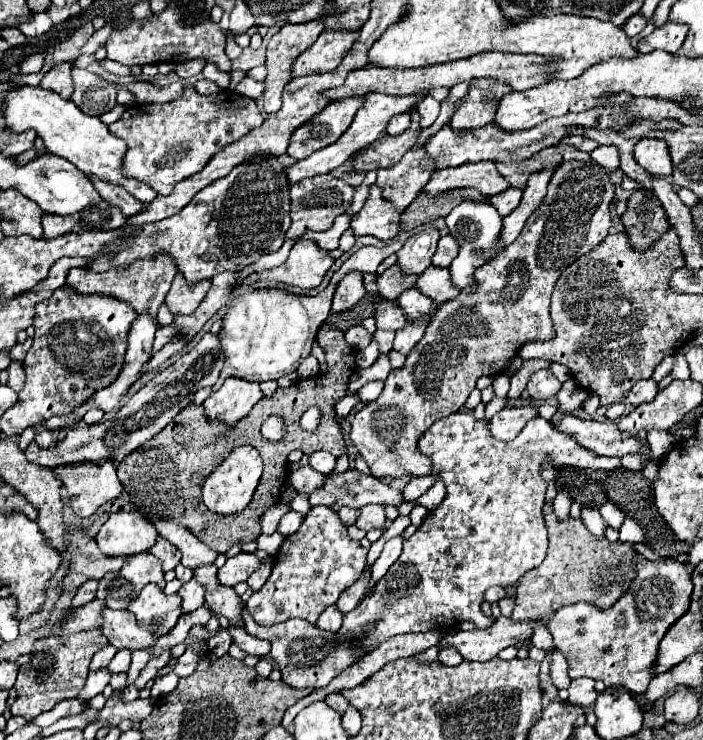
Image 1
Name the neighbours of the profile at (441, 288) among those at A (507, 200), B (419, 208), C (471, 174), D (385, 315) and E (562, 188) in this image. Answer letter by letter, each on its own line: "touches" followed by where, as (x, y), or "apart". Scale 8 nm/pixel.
A: apart
B: apart
C: apart
D: apart
E: touches (451, 299)

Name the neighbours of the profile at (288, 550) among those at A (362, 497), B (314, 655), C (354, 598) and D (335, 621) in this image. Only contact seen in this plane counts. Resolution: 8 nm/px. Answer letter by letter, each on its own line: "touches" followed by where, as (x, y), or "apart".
A: touches (325, 506)
B: touches (282, 622)
C: touches (347, 589)
D: touches (323, 611)

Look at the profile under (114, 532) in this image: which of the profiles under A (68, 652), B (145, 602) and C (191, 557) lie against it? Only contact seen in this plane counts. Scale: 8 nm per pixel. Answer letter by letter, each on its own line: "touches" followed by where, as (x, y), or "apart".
A: apart
B: apart
C: touches (156, 527)

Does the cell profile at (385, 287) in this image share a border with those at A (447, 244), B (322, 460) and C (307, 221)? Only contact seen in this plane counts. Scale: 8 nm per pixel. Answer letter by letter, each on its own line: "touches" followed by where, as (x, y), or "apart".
A: apart
B: apart
C: apart

